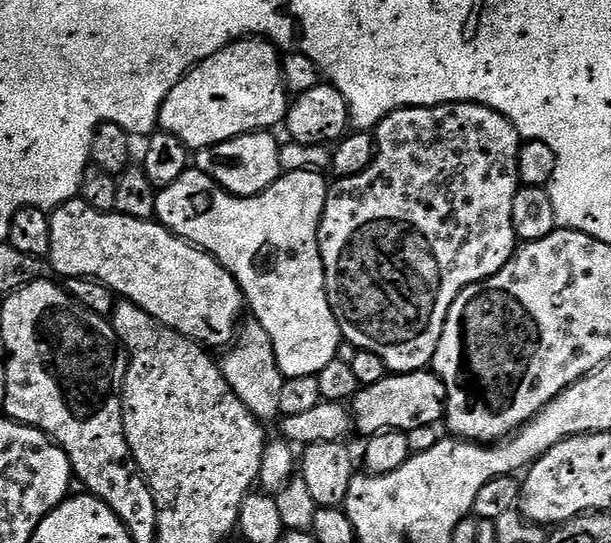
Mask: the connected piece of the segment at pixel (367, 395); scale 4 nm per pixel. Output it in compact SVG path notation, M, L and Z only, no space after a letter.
M431 369L415 370L413 374L389 373L388 377L361 388L350 403L354 415L354 430L363 436L382 434L385 430L409 431L437 425L444 418L446 388Z

